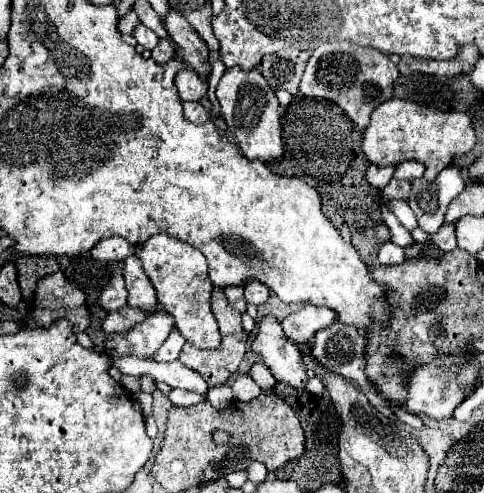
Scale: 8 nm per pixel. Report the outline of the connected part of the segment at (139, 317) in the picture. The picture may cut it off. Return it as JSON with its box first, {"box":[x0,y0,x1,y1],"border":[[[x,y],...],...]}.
{"box":[103,306,147,334],"border":[[[125,306],[117,312],[109,312],[109,316],[103,320],[103,330],[107,334],[119,332],[125,334],[127,330],[131,330],[131,326],[143,322],[147,318],[147,314],[143,314],[143,310],[135,310],[133,306]]]}

